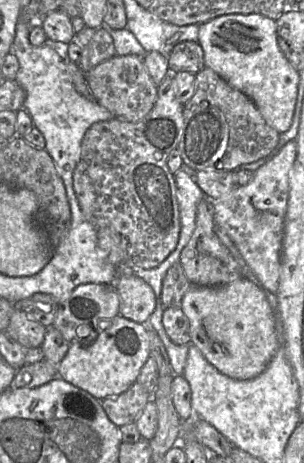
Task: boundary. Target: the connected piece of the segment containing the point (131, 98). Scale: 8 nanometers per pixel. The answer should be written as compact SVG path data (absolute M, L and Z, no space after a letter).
M134 54L115 55L101 62L86 73L86 80L94 100L115 118L128 122L142 120L152 110L157 99L159 86L150 77L144 65L144 57Z

